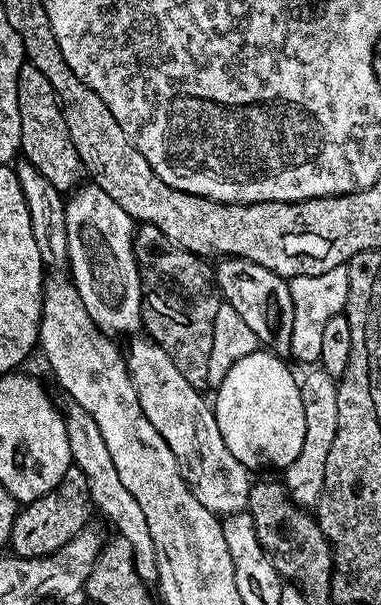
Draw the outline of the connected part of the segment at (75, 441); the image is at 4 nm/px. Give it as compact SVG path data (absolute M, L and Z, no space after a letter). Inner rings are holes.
M72 405L69 411L63 412L66 425L66 437L70 441L70 453L72 462L82 473L86 473L86 481L90 485L90 497L93 508L100 511L116 526L115 534L119 538L130 541L130 549L134 553L134 565L138 569L138 577L142 577L145 583L152 585L160 578L158 573L158 561L154 541L150 541L150 528L146 526L146 517L142 509L138 509L138 501L130 497L126 485L118 478L118 469L114 469L114 461L110 457L110 449L106 449L106 440L98 429L98 424L86 409Z

